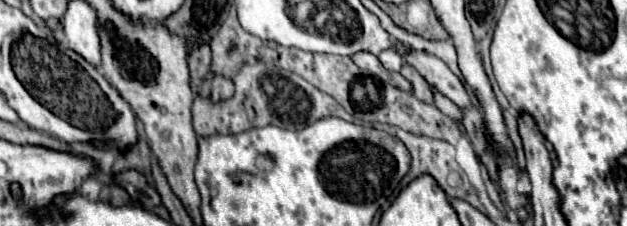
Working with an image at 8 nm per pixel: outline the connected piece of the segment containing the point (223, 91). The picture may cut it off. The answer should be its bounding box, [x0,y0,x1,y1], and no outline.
[211,76,233,100]

